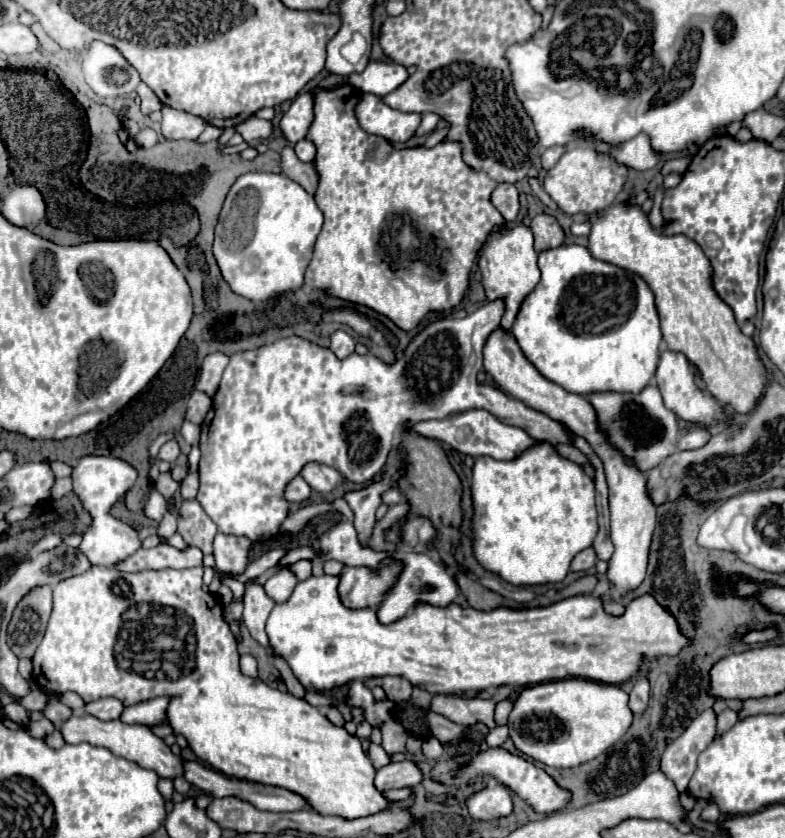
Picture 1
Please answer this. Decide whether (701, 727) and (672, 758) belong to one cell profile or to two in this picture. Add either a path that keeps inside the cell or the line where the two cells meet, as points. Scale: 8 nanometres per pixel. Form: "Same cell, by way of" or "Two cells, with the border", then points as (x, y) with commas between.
Same cell, by way of (686, 746)

